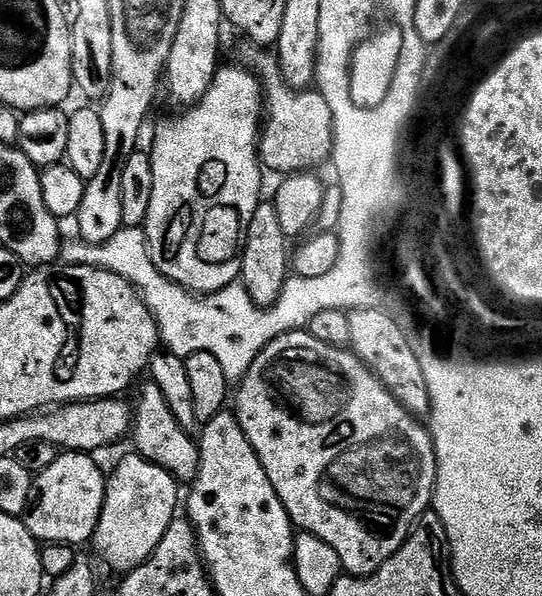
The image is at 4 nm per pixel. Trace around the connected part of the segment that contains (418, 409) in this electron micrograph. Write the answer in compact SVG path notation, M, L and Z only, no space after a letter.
M381 308L355 309L350 311L347 323L349 333L351 333L348 347L351 349L353 355L358 356L376 374L379 382L399 402L399 406L403 406L411 415L418 418L428 417L429 395L427 394L427 368L419 364L419 360L415 356L415 350L410 344L410 337L405 337L404 330Z

